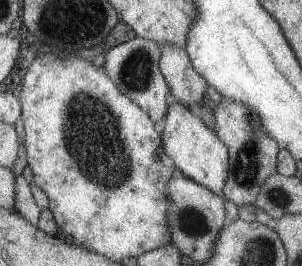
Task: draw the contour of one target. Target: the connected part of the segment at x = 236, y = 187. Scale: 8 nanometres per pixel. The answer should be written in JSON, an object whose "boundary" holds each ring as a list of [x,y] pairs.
{"boundary":[[[224,98],[216,105],[211,104],[215,113],[215,131],[229,151],[230,171],[223,187],[223,197],[238,206],[254,203],[265,179],[277,171],[279,145],[263,128],[255,111],[242,102]]]}

